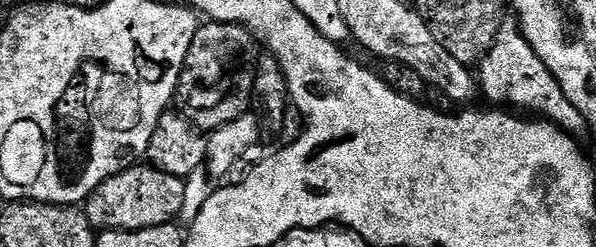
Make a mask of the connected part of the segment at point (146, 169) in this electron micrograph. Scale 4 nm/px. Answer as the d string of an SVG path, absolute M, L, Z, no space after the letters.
M137 163L104 181L84 202L83 212L97 231L168 225L185 205L185 185L186 182L180 177L167 175L148 163Z

